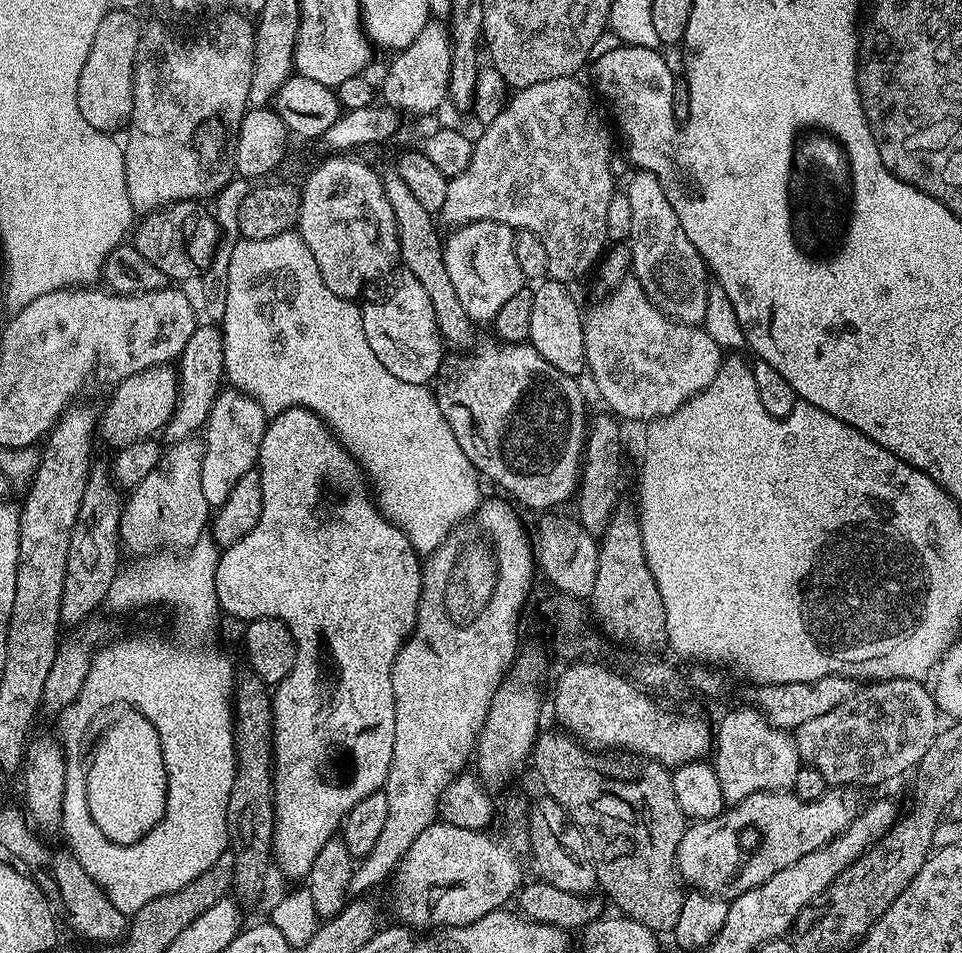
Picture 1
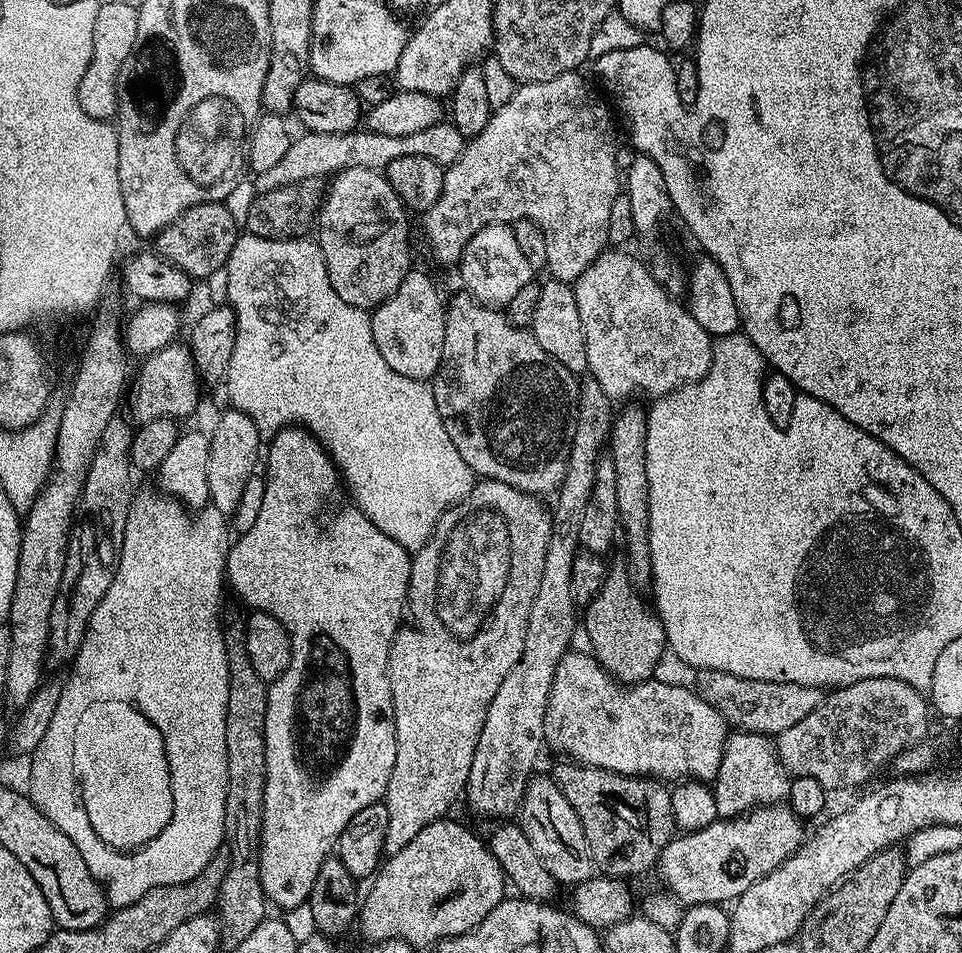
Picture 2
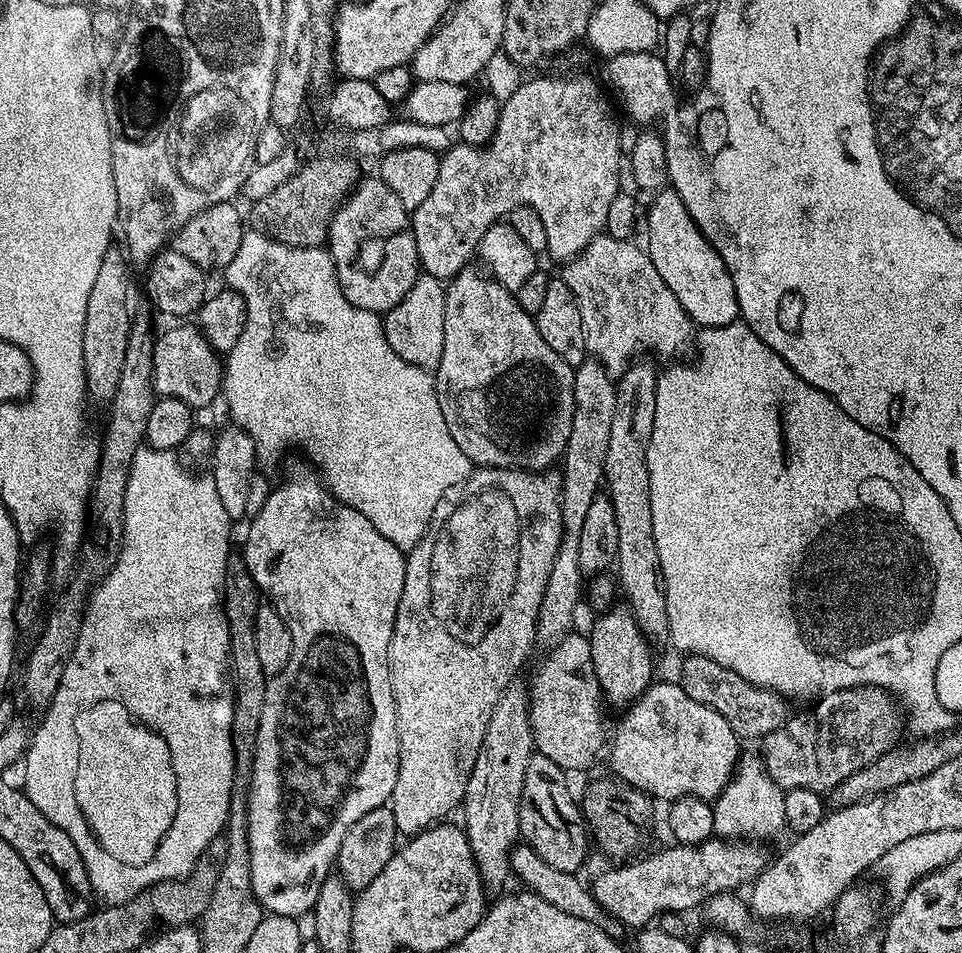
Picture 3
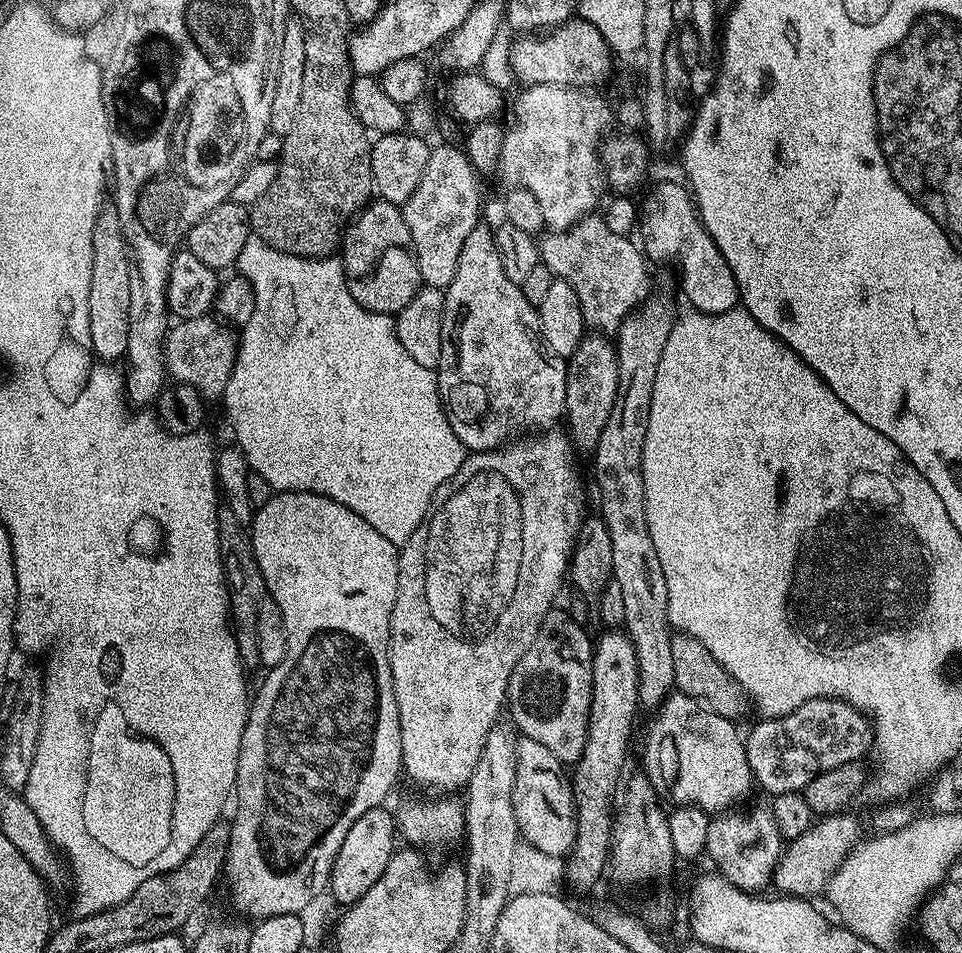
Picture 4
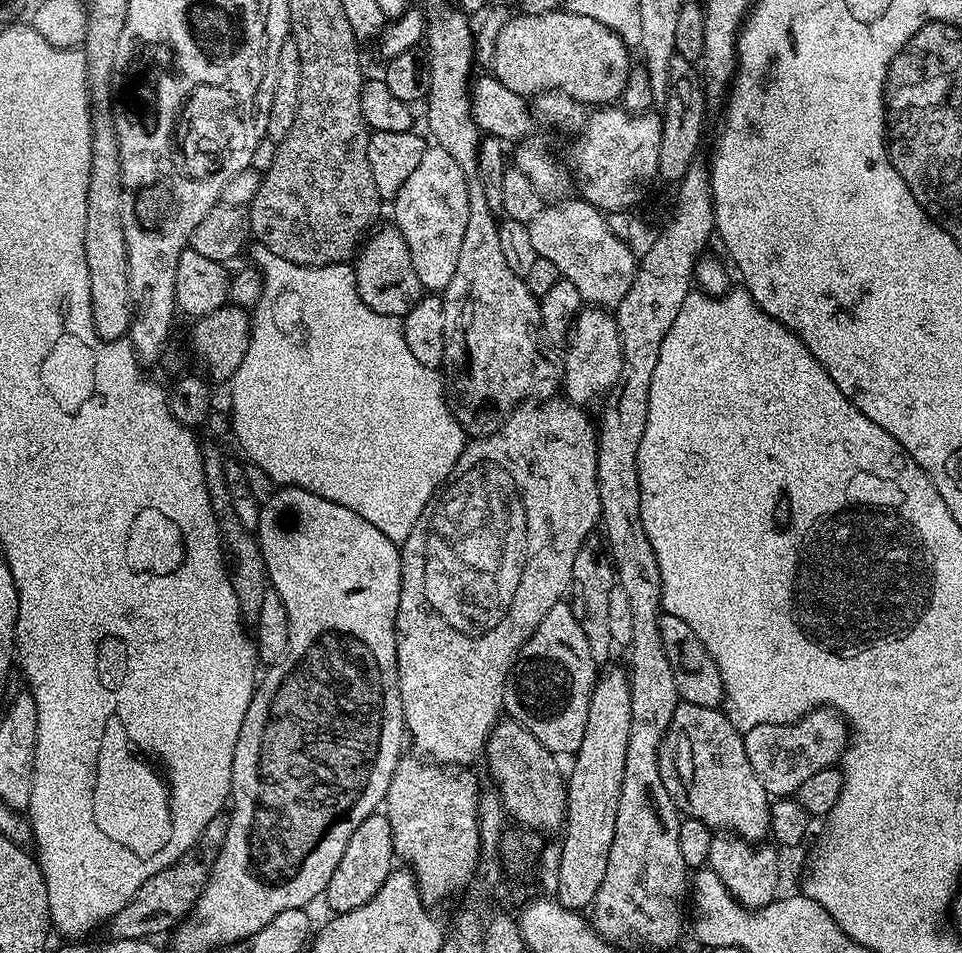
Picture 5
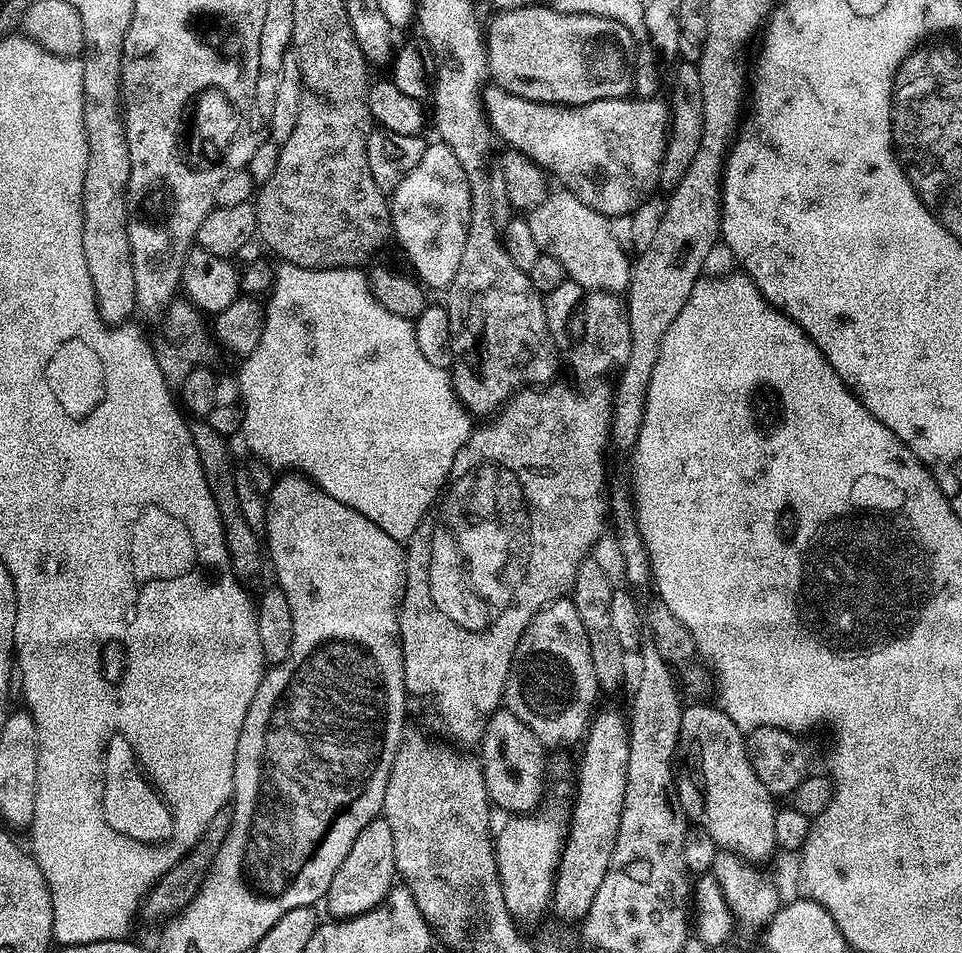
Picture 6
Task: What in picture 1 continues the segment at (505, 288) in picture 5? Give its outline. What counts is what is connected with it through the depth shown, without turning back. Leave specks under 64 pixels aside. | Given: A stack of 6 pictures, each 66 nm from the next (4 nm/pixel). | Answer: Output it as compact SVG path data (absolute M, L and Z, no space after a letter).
M496 338L491 339L482 342L480 340L467 354L445 355L444 361L436 371L434 381L436 401L442 410L442 418L446 418L454 438L458 438L458 442L462 446L462 454L466 454L466 458L474 465L481 477L489 476L498 487L505 488L509 492L507 495L517 505L525 504L528 508L544 508L540 510L559 509L556 508L559 504L564 504L567 500L569 503L575 497L576 489L580 483L586 441L586 416L584 420L584 396L580 393L581 381L575 376L562 374L562 370L557 370L555 366L550 366L550 362L546 362L546 358L542 358L542 354L538 354L538 350L534 350L532 345L527 342L509 344Z

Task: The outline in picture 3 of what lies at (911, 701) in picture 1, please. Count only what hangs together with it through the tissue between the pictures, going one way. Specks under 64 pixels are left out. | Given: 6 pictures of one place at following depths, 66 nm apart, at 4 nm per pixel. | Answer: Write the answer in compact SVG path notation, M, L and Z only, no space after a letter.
M843 688L837 692L827 692L813 704L816 704L813 708L797 716L796 713L789 715L785 724L762 737L762 759L770 778L774 778L779 788L809 788L821 794L831 793L843 780L850 778L850 774L870 766L870 762L897 747L901 705L884 688Z

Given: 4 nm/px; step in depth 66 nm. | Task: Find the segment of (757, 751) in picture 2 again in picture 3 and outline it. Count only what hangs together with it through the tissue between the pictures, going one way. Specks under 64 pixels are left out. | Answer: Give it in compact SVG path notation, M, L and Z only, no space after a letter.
M741 755L740 760L736 764L736 772L732 776L730 783L722 790L722 794L716 797L712 804L714 810L714 833L717 837L725 840L739 840L741 842L764 842L760 840L768 840L771 836L776 836L781 831L785 831L786 825L786 806L784 805L785 789L779 788L774 782L774 778L770 778L770 774L766 770L763 759L759 755L748 756Z

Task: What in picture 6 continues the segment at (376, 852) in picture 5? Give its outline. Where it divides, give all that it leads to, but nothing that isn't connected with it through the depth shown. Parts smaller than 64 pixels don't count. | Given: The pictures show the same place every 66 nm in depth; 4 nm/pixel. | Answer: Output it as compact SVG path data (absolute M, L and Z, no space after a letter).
M377 818L364 827L358 838L354 838L350 854L346 854L342 866L338 866L338 874L334 874L334 882L330 882L330 890L326 897L329 917L349 920L374 910L388 899L388 894L397 880L394 834L390 834L390 826L384 819Z

